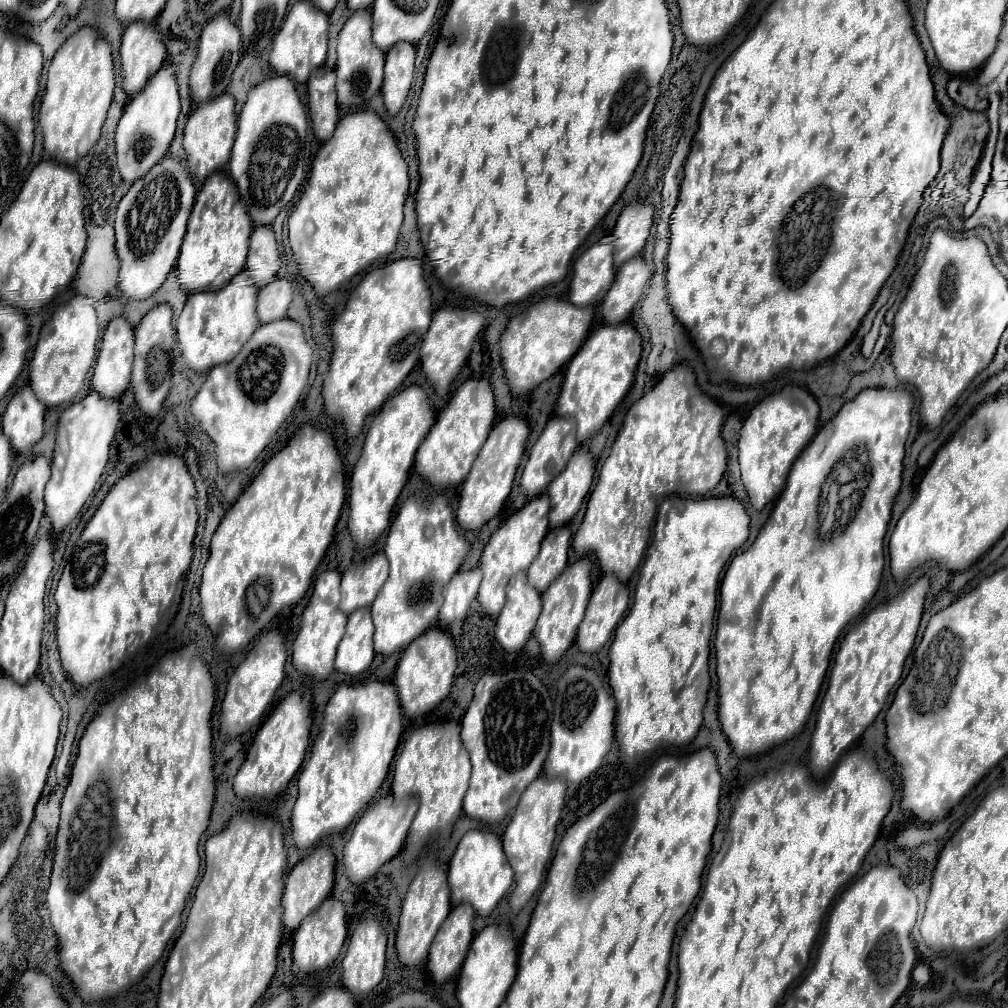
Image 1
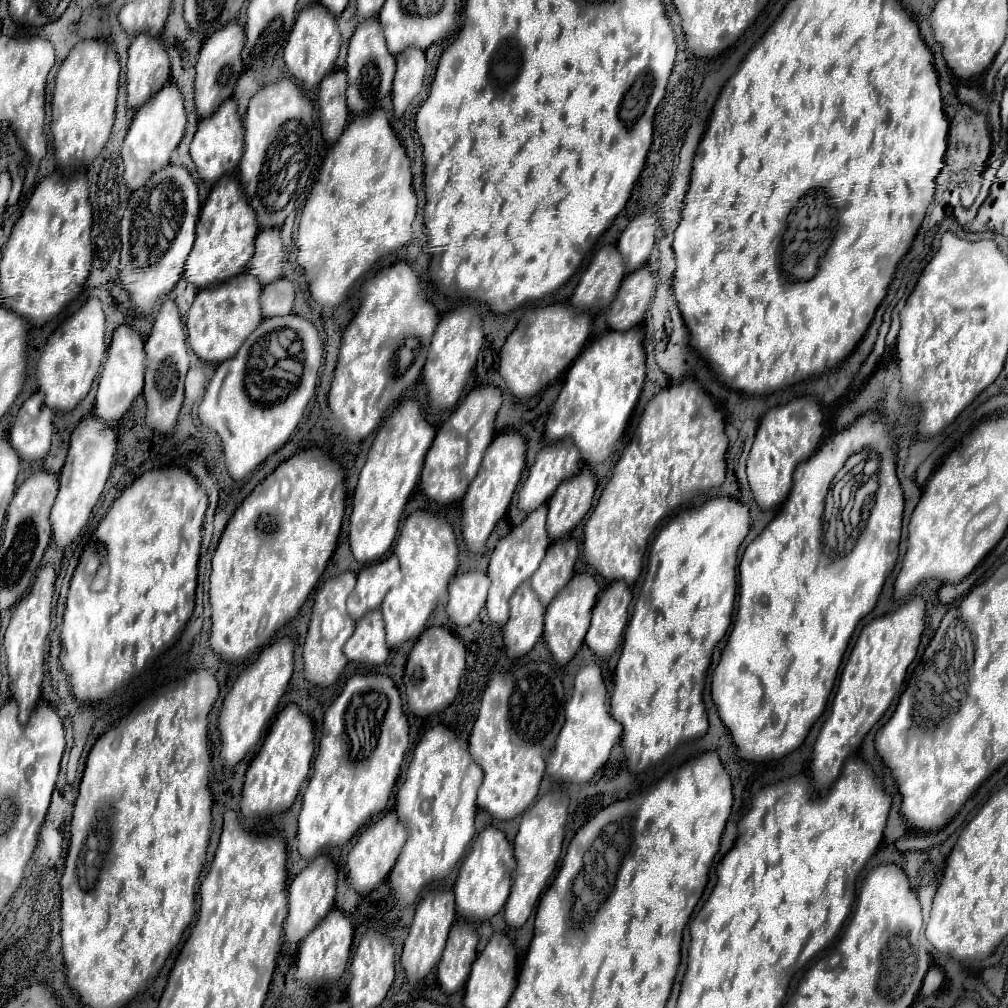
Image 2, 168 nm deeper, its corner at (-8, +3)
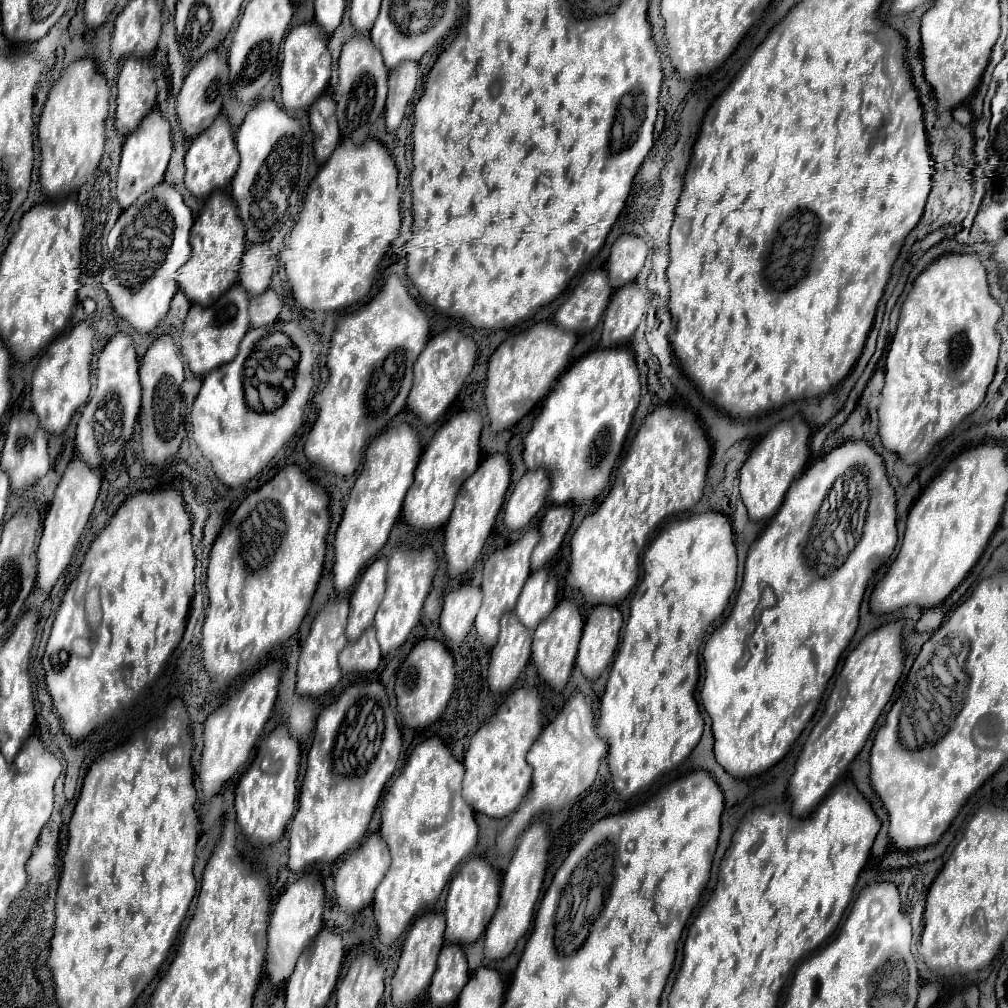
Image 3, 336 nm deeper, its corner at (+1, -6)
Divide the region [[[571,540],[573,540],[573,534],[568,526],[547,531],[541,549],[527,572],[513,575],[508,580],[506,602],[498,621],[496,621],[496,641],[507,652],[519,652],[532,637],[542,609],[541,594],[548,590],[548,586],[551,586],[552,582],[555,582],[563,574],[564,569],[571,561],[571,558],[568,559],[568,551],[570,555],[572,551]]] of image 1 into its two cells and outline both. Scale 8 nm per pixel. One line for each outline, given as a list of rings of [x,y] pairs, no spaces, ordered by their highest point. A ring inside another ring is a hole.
[[[568,526],[547,531],[536,559],[527,569],[528,584],[537,594],[548,590],[548,586],[551,586],[569,565],[571,558],[568,559],[568,551],[571,555],[571,540],[573,534]]]
[[[527,572],[508,580],[506,602],[496,621],[496,641],[509,653],[519,652],[532,637],[541,613],[541,594],[527,581]]]

